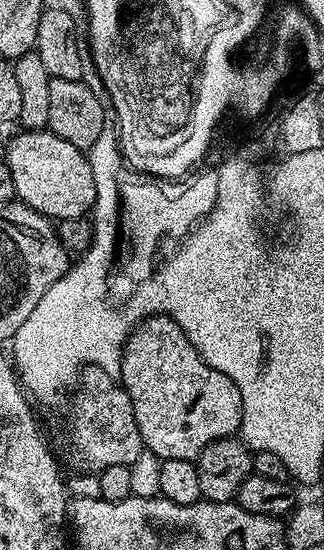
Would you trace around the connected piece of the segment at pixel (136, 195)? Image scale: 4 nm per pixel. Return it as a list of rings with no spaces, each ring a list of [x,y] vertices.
[[[215,169],[198,173],[177,180],[151,177],[137,172],[123,175],[120,181],[123,214],[136,216],[136,222],[140,222],[144,230],[148,228],[164,230],[162,226],[168,224],[169,234],[186,236],[191,229],[197,227],[203,219],[212,214],[220,200],[217,194],[219,173]]]

